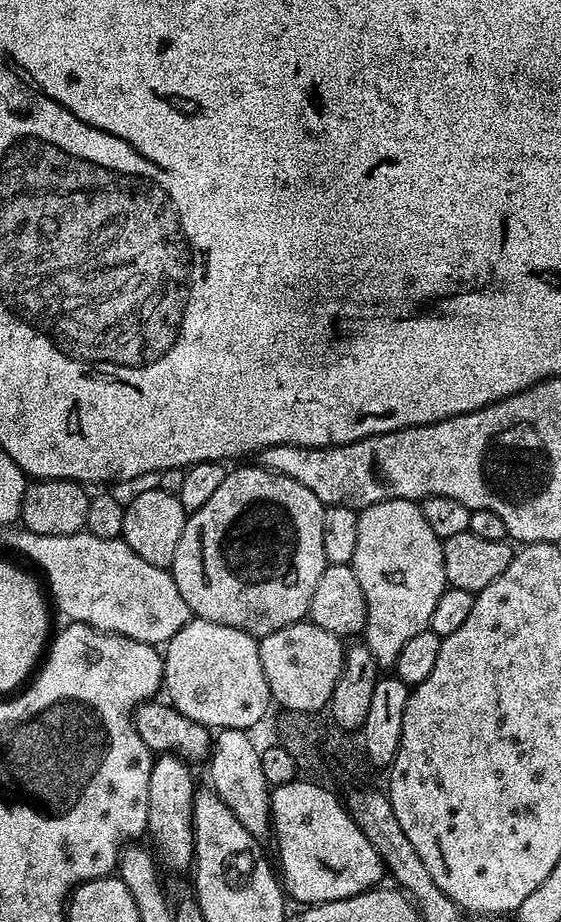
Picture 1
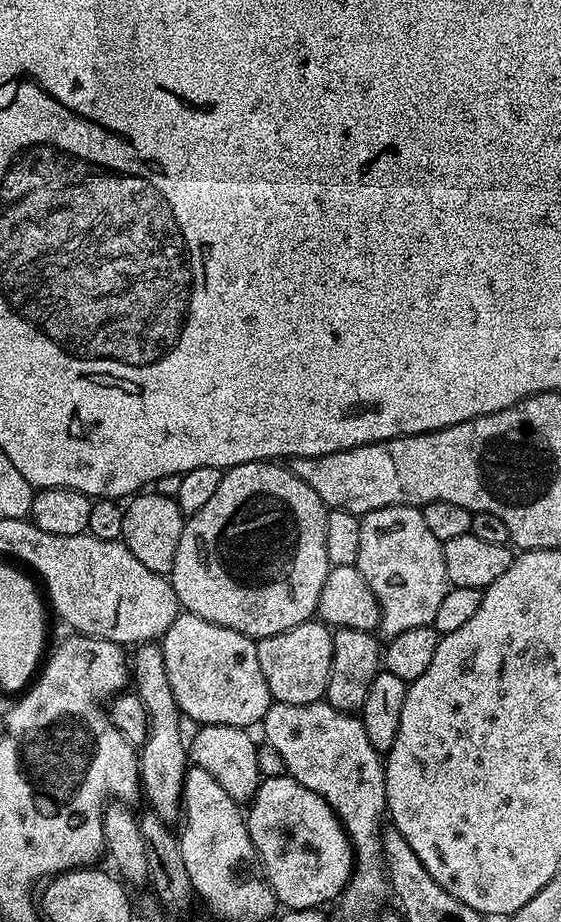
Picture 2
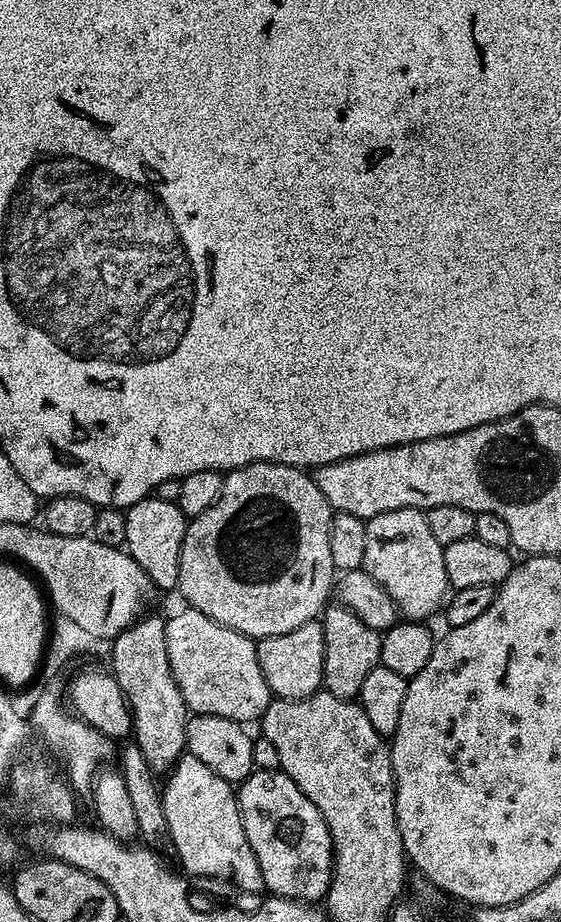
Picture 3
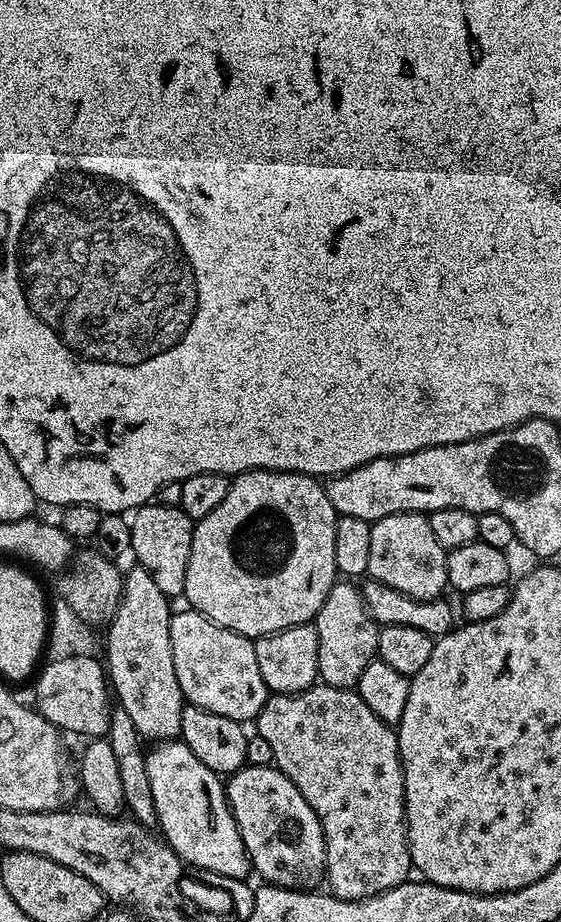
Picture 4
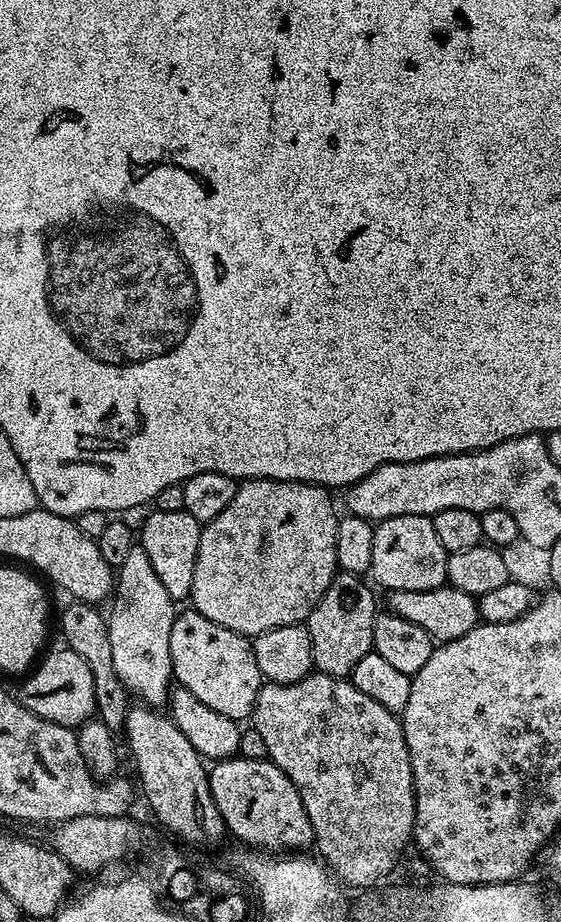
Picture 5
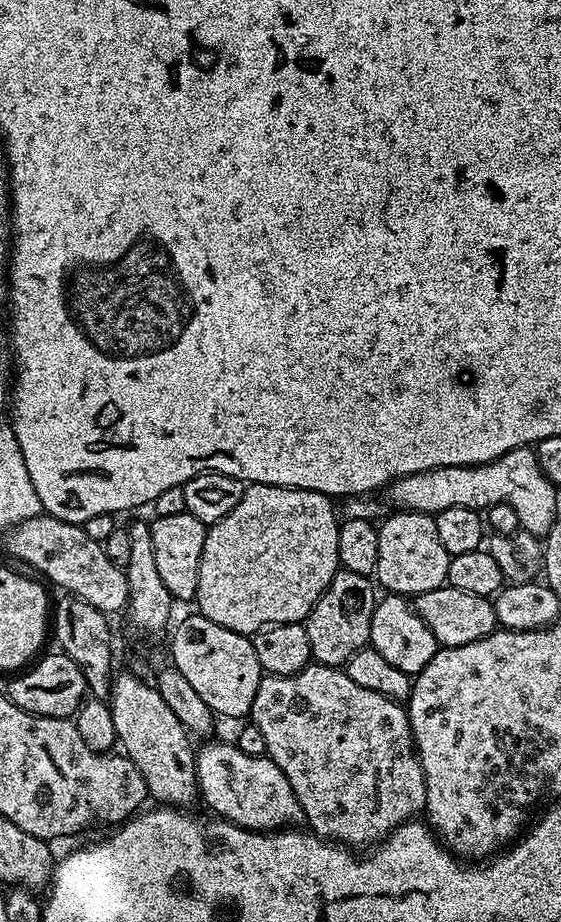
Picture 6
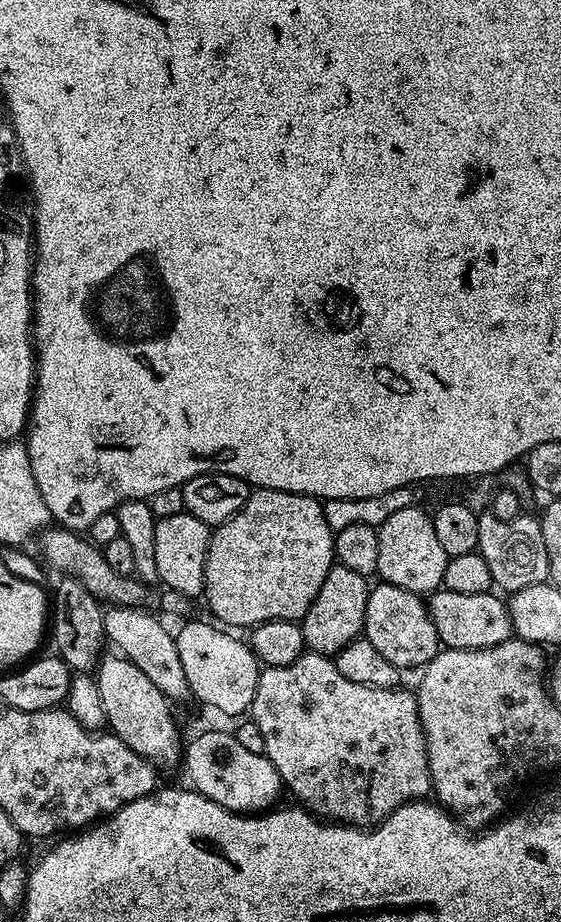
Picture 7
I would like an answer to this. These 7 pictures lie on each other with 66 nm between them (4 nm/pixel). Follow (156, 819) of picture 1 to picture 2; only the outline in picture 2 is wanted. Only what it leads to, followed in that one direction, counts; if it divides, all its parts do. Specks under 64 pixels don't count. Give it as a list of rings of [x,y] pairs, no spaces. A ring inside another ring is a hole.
[[[144,643],[131,653],[130,680],[133,685],[136,683],[134,691],[148,711],[148,737],[138,748],[142,794],[146,800],[148,798],[150,811],[172,826],[182,816],[184,779],[190,767],[190,752],[186,747],[186,736],[180,733],[182,713],[176,704],[174,690],[170,690],[170,678],[166,678],[164,649],[159,643]]]

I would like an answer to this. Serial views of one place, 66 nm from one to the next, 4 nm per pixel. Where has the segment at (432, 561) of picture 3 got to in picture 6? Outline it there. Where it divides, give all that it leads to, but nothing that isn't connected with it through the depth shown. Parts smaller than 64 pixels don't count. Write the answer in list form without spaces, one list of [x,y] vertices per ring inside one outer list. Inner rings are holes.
[[[396,510],[391,514],[393,516],[385,515],[378,524],[380,533],[375,579],[379,587],[405,598],[415,598],[426,590],[445,587],[450,557],[446,546],[442,546],[438,538],[435,519],[426,512]]]

